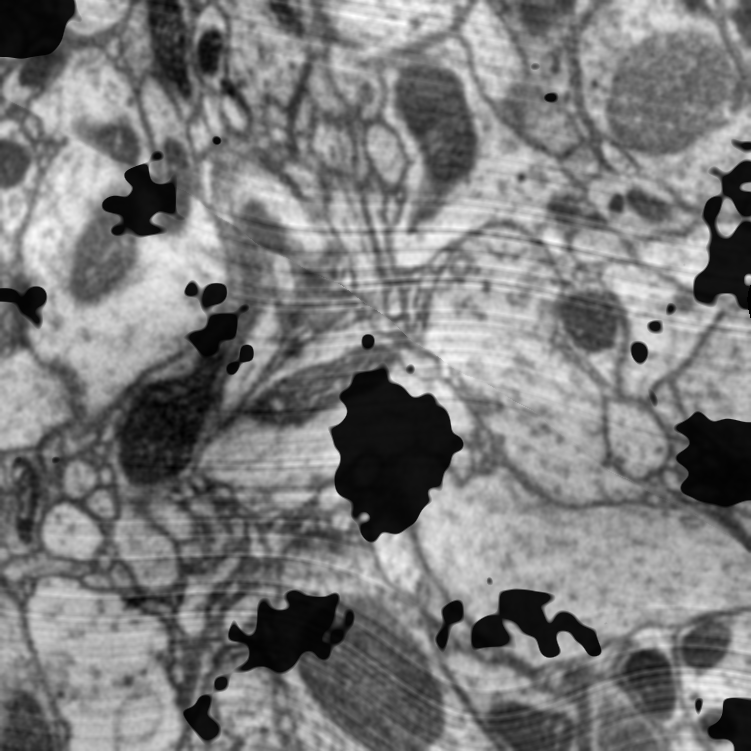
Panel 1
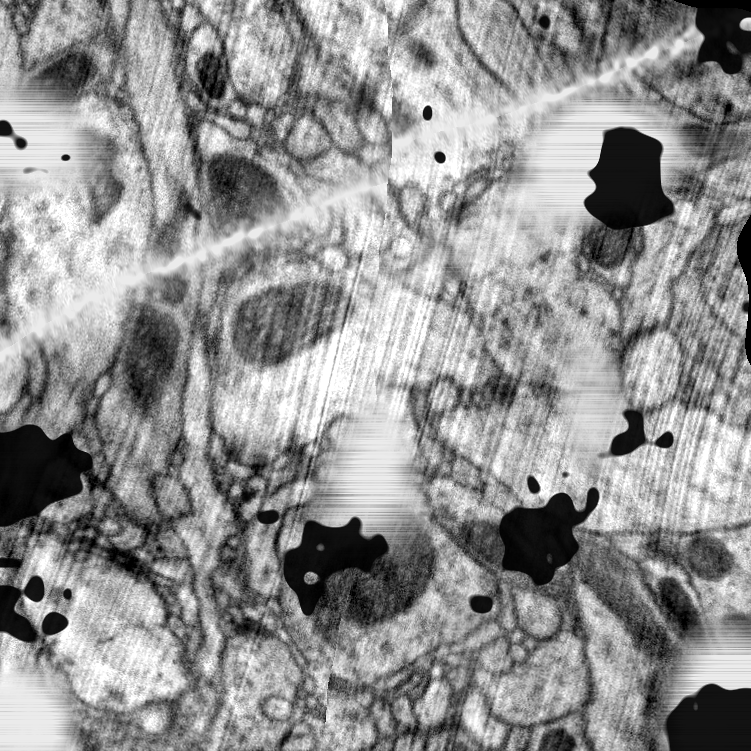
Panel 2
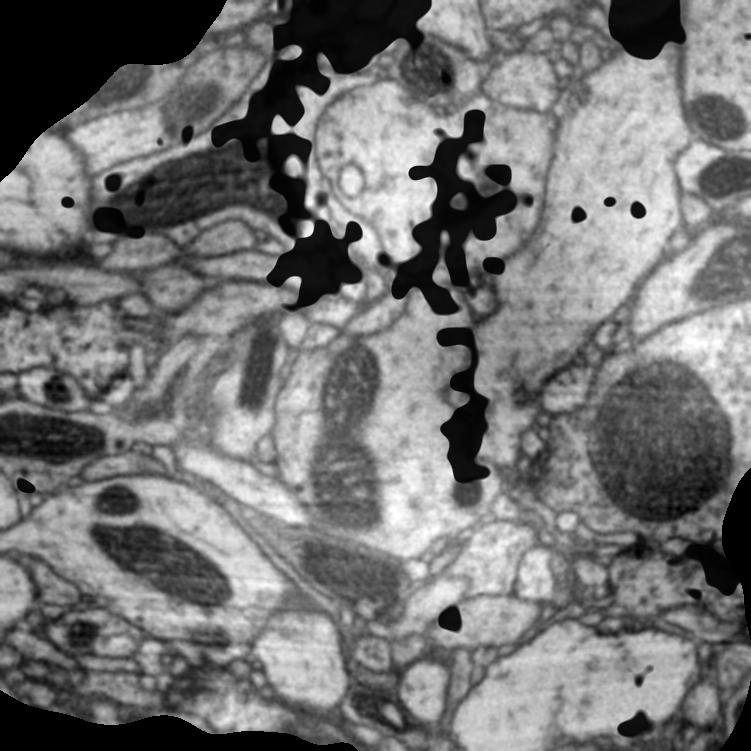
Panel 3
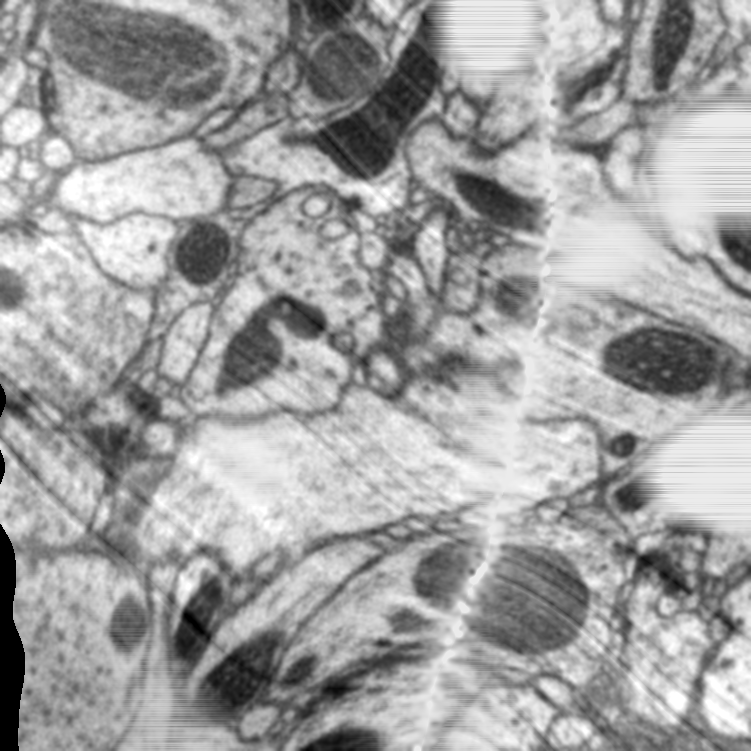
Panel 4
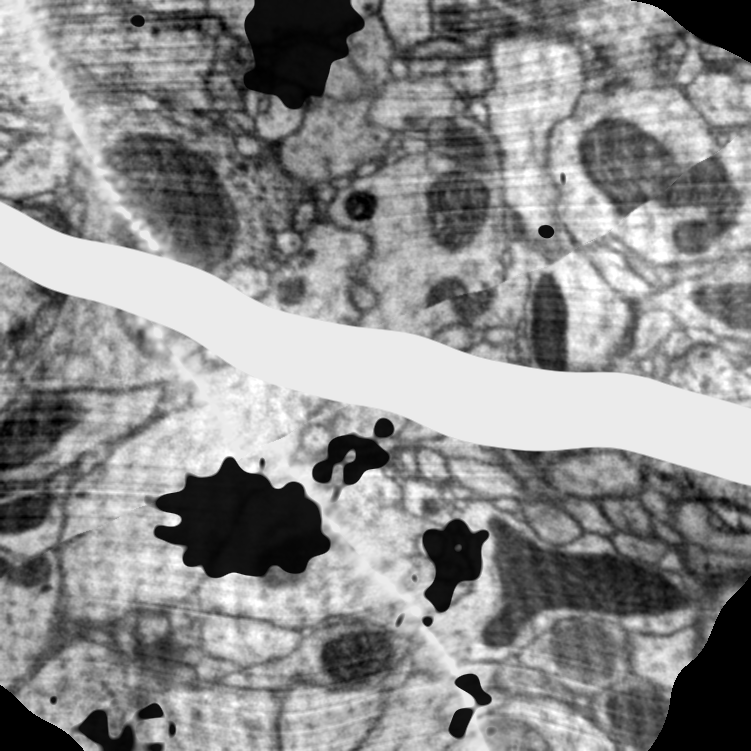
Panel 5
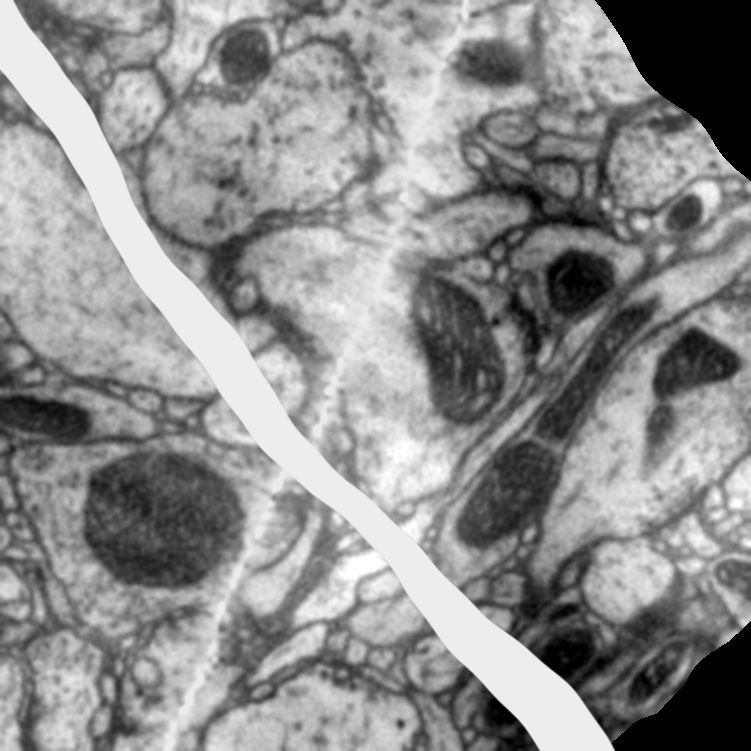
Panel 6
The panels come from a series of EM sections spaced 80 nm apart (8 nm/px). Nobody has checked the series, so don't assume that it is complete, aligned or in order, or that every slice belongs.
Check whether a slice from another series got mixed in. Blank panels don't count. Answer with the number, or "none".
none

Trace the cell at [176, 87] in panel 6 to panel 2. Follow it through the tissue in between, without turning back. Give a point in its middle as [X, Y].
[674, 222]

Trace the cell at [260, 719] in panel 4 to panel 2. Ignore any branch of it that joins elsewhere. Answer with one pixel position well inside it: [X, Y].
[538, 613]

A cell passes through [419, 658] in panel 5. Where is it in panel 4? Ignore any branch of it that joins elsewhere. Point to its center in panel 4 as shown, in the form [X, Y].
[244, 192]

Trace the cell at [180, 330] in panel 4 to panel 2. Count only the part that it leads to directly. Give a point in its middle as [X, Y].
[651, 369]

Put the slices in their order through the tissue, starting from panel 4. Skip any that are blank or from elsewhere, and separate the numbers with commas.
4, 5, 3, 1, 6, 2

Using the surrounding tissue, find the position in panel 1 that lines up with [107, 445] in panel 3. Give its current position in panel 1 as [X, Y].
[182, 112]

